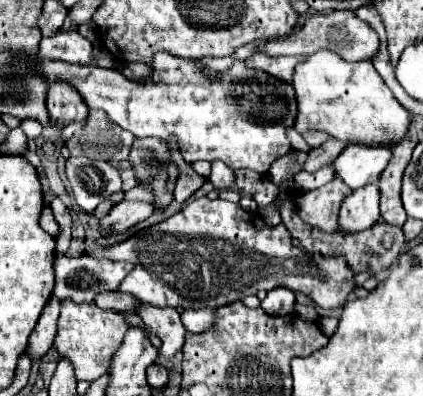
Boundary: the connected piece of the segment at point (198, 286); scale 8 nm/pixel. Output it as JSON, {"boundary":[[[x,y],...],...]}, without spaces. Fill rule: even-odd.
{"boundary":[[[207,196],[195,198],[189,202],[181,212],[167,218],[161,224],[155,224],[151,228],[141,230],[133,238],[105,250],[93,250],[91,256],[95,258],[111,258],[111,260],[127,260],[133,262],[133,272],[121,282],[119,292],[135,296],[139,302],[147,302],[153,306],[173,306],[173,308],[219,308],[237,300],[243,300],[245,296],[257,294],[259,290],[273,290],[279,286],[285,286],[293,292],[301,290],[305,296],[309,296],[319,308],[339,308],[347,302],[349,294],[357,288],[355,274],[347,266],[343,258],[319,258],[317,262],[307,256],[305,250],[291,244],[291,236],[285,230],[285,226],[269,228],[263,224],[259,214],[251,214],[243,210],[239,204],[227,202],[227,200],[209,200]]]}

